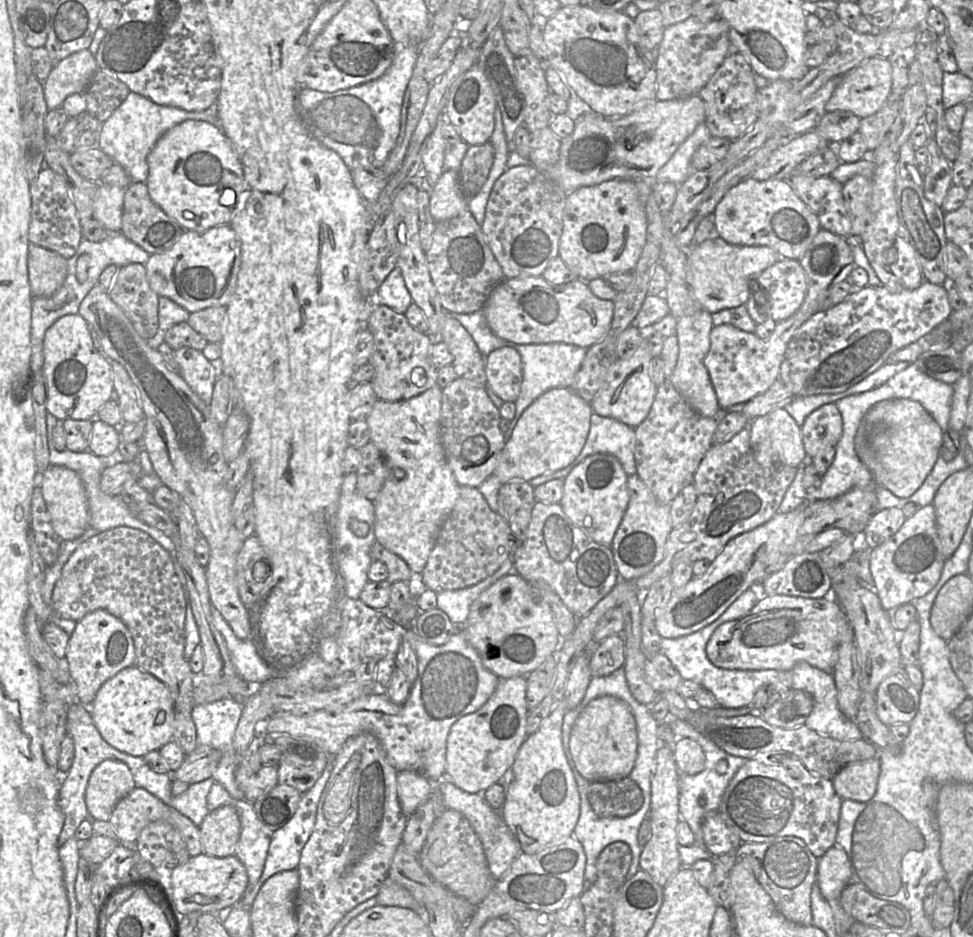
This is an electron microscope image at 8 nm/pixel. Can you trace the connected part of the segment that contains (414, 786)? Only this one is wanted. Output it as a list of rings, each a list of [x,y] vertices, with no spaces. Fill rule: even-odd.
[[[401,771],[397,776],[397,795],[405,816],[410,816],[418,807],[430,799],[431,782],[418,773]]]

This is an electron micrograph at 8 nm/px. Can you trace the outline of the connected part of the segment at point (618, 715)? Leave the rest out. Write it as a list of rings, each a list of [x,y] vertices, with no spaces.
[[[600,696],[584,707],[579,706],[578,716],[564,750],[577,787],[580,777],[591,782],[629,777],[637,757],[637,728],[629,707],[612,696]]]

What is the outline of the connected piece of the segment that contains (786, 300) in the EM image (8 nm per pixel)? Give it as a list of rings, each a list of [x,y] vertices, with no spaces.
[[[780,258],[750,281],[750,296],[745,308],[756,324],[767,320],[781,322],[797,312],[801,307],[806,291],[807,278],[804,269],[797,259]]]

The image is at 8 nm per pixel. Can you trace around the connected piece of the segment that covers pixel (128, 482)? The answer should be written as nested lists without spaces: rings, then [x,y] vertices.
[[[138,461],[122,462],[106,468],[101,473],[100,489],[111,496],[121,496],[130,486],[137,484],[143,475]]]

